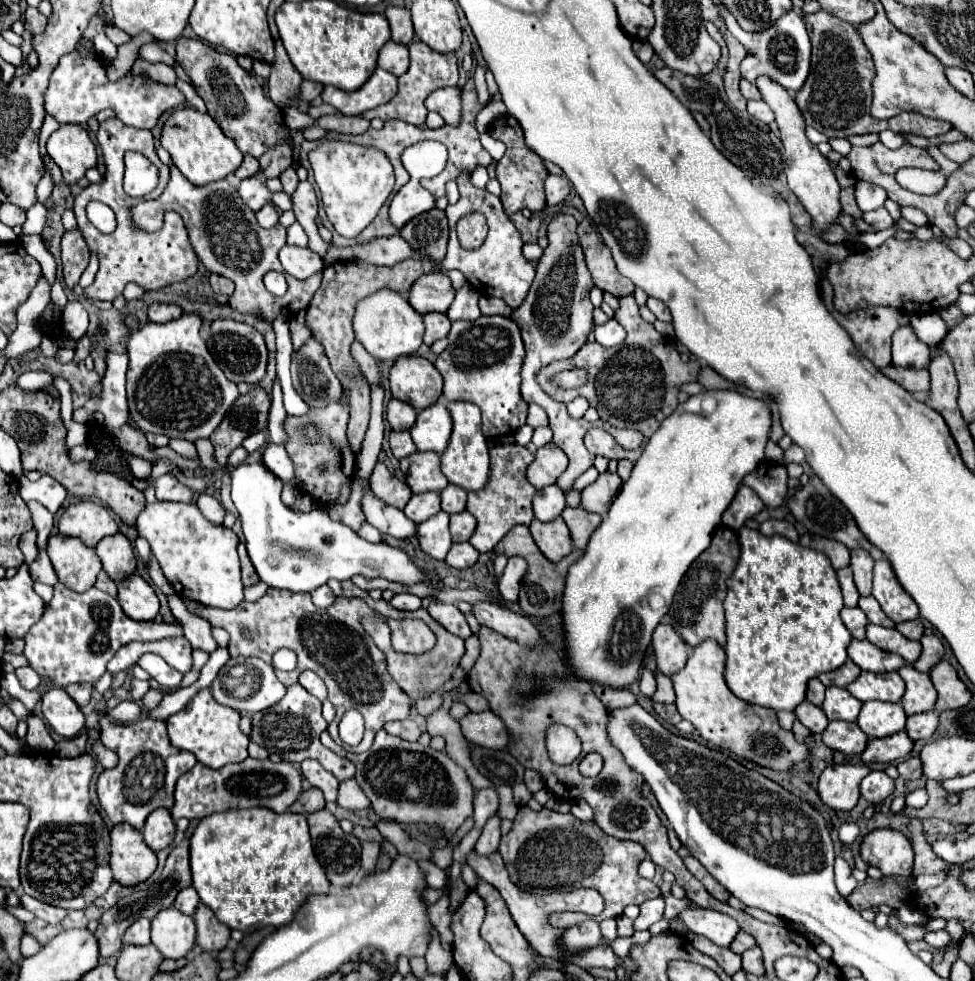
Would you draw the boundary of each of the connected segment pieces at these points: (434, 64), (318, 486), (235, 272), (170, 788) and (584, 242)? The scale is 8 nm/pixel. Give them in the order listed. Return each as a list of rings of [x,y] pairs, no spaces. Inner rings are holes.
[[[412,42],[408,46],[408,50],[410,50],[410,68],[408,68],[406,74],[402,74],[398,78],[398,94],[388,104],[382,104],[382,106],[378,106],[374,110],[364,112],[362,116],[366,120],[372,120],[372,118],[380,118],[380,120],[398,118],[398,120],[404,120],[404,122],[414,124],[414,126],[424,126],[426,114],[428,114],[428,110],[424,106],[426,96],[430,92],[438,90],[438,88],[458,84],[458,64],[456,64],[454,54],[438,54],[438,52],[430,50],[424,42]]]
[[[342,392],[342,396],[336,402],[330,402],[324,408],[310,408],[304,416],[286,416],[284,430],[288,434],[288,440],[284,442],[284,448],[294,462],[294,474],[298,486],[314,500],[314,504],[332,504],[340,496],[340,488],[348,484],[354,478],[354,466],[356,466],[356,454],[350,448],[348,436],[346,436],[346,424],[348,424],[348,396]],[[316,422],[322,428],[322,442],[318,444],[306,444],[298,432],[296,426]],[[320,466],[326,468],[326,472],[320,472]]]
[[[172,168],[170,174],[170,186],[166,186],[160,202],[166,210],[174,210],[182,216],[192,248],[206,270],[220,274],[236,284],[236,290],[230,298],[230,306],[234,310],[242,314],[260,314],[266,322],[274,322],[280,314],[294,314],[302,308],[308,308],[314,292],[320,288],[322,270],[306,280],[294,280],[288,276],[288,292],[282,298],[272,296],[262,284],[262,278],[268,270],[280,270],[278,250],[280,242],[286,242],[286,228],[282,228],[280,224],[270,230],[260,228],[254,212],[246,208],[246,204],[242,204],[238,192],[226,180],[198,188],[190,184],[178,172],[178,168]]]
[[[103,713],[98,716],[102,744],[106,748],[112,748],[120,756],[116,768],[104,770],[98,776],[96,794],[98,794],[100,806],[112,824],[126,822],[136,830],[142,830],[148,814],[152,814],[156,808],[172,810],[176,780],[184,772],[192,770],[198,760],[192,756],[192,752],[180,750],[170,744],[166,722],[162,720],[146,718],[132,724],[115,724]]]
[[[582,220],[578,224],[578,236],[580,236],[580,246],[584,250],[586,264],[588,264],[588,270],[592,274],[594,286],[598,286],[600,290],[610,292],[618,298],[632,294],[634,284],[616,270],[610,248],[606,248],[606,244],[602,242],[600,234],[590,224],[590,220]]]

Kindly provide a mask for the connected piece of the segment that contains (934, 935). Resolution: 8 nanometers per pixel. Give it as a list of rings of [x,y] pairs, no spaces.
[[[946,930],[928,932],[928,934],[924,936],[924,940],[926,940],[926,944],[928,944],[930,948],[942,948],[942,946],[946,946],[946,944],[950,942],[950,934],[948,934]]]

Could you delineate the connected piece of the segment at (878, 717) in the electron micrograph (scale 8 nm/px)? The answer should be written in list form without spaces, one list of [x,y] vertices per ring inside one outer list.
[[[872,700],[872,702],[864,702],[856,722],[864,730],[866,736],[886,738],[886,736],[892,736],[892,734],[904,730],[906,712],[902,710],[900,704]]]

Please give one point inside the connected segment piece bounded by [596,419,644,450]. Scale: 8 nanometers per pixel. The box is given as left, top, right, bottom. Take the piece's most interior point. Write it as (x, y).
(631, 439)

